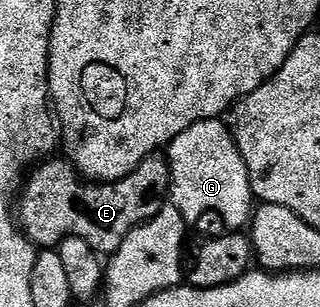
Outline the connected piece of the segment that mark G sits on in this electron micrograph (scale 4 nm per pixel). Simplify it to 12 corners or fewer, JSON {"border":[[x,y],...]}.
{"border":[[219,121],[167,143],[168,194],[191,224],[250,218],[253,195]]}

